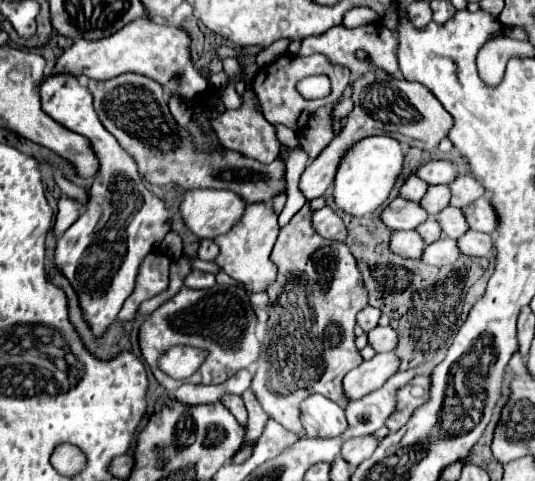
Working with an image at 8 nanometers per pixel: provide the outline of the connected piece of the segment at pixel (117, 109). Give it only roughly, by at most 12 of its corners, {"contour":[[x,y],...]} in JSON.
{"contour":[[87,79],[95,111],[149,183],[285,193],[285,163],[195,153],[163,85]]}

